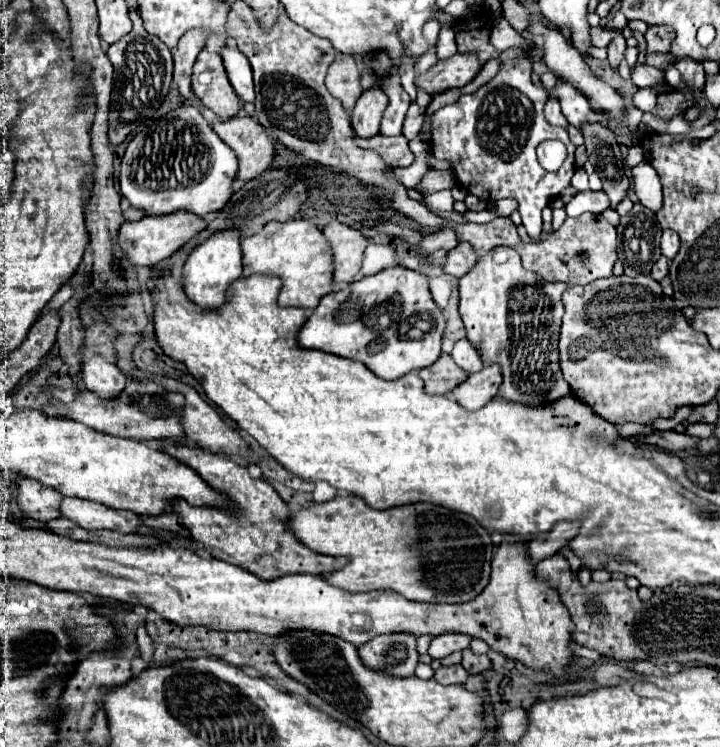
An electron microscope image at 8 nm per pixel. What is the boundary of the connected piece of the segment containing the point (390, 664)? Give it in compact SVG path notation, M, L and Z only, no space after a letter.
M386 634L356 648L362 664L390 676L414 676L418 664L416 636L412 634Z

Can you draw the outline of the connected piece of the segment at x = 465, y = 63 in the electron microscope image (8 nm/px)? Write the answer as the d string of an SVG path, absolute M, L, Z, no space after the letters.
M454 54L452 58L438 60L428 72L416 76L414 84L430 96L436 96L450 88L464 88L478 72L480 62L476 54Z

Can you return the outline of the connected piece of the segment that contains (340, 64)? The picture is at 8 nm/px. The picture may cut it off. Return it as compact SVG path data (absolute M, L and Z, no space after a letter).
M346 54L336 56L332 66L328 68L326 88L344 104L344 110L352 116L352 108L356 106L356 100L364 92L360 86L360 70L354 56Z

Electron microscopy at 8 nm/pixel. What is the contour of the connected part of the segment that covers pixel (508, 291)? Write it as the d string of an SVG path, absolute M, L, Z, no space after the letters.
M494 248L480 256L480 262L460 278L460 316L468 330L468 340L480 352L484 364L498 364L502 370L502 386L498 396L502 400L512 400L516 404L528 406L548 406L564 396L570 396L572 390L560 372L560 354L558 338L560 324L564 316L562 294L568 284L540 280L534 272L528 272L520 264L520 254L512 248Z

